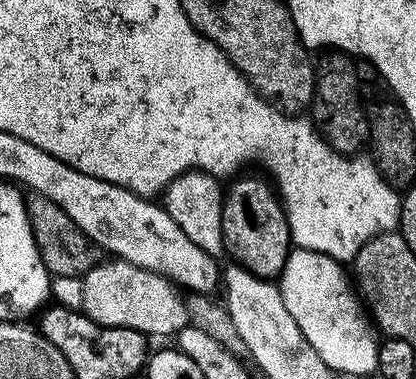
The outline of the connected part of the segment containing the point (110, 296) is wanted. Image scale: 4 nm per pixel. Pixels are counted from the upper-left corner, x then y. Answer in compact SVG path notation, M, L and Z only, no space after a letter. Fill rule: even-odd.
M106 259L95 269L89 269L81 280L81 312L91 317L98 325L107 325L113 329L135 329L151 338L173 338L188 324L183 294L174 282L169 281L167 277L161 277L159 273L141 269L127 261Z

